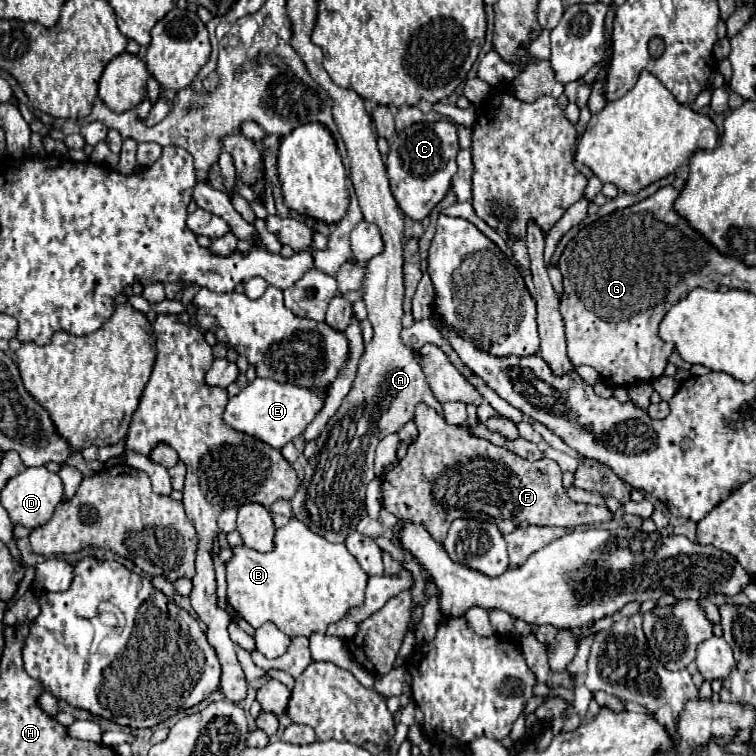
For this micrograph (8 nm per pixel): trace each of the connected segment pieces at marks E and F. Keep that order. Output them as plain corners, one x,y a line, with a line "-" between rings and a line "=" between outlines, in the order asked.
255,378
237,396
229,400
223,418
235,430
251,434
267,442
269,446
281,450
285,444
293,442
297,436
305,432
307,424
311,424
311,420
317,416
323,404
325,404
325,396
321,396
315,388
301,388
289,382
281,384
269,378
=
419,404
415,412
415,424
419,428
417,440
409,446
405,458
383,476
383,506
397,518
409,518
421,522
433,540
441,542
447,534
447,528
455,518
485,520
499,526
503,534
513,532
519,524
537,524
537,526
581,526
581,524
601,524
613,520
613,512
607,506
589,506
577,504
567,496
567,490
561,482
561,468
549,458
537,462
523,460
503,448
493,446
483,438
475,438
465,432
461,426
447,424
433,408

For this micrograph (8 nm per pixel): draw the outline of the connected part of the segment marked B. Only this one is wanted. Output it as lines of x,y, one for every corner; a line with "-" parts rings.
297,518
275,532
275,548
261,554
245,544
233,546
233,556
227,566
227,600
253,628
261,628
265,622
273,622
289,638
311,636
313,632
327,632
327,626
339,622
349,608
363,604
367,574
361,570
359,562
347,552
345,544
331,544
323,536
311,532

